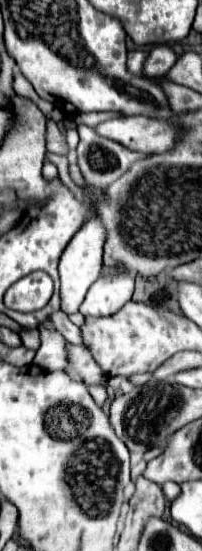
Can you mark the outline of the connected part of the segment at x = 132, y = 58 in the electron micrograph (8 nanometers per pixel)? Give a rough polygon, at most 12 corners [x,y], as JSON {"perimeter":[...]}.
{"perimeter":[[140,50],[128,52],[128,70],[134,76],[144,74],[146,54]]}

